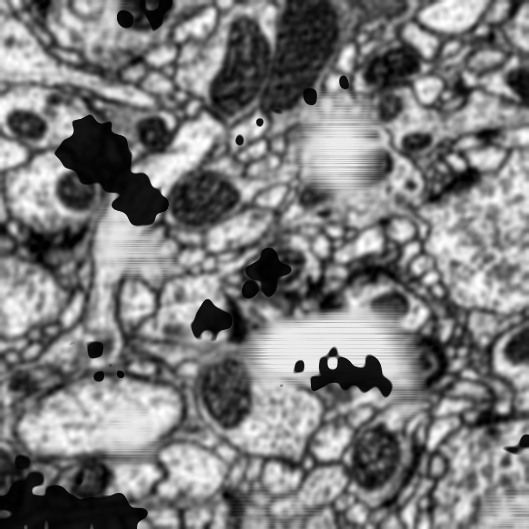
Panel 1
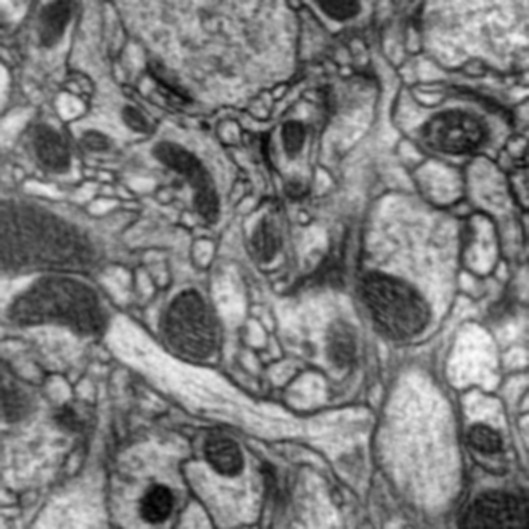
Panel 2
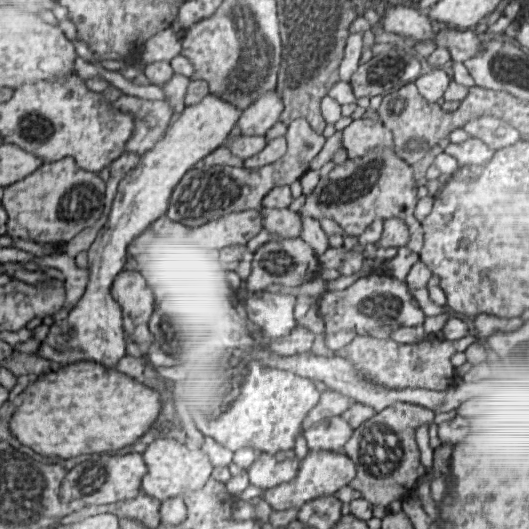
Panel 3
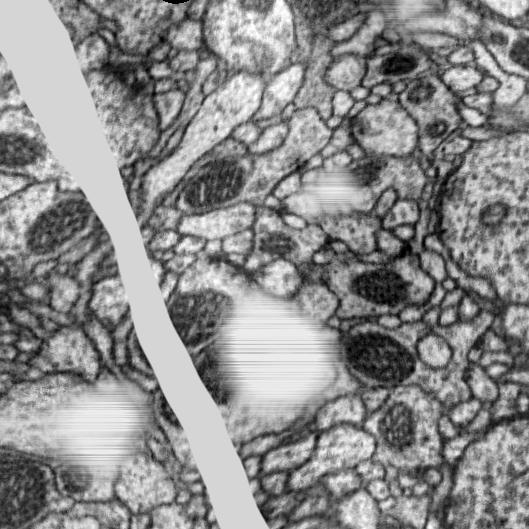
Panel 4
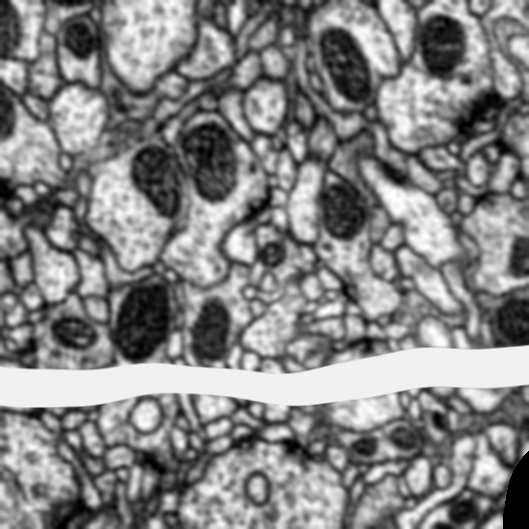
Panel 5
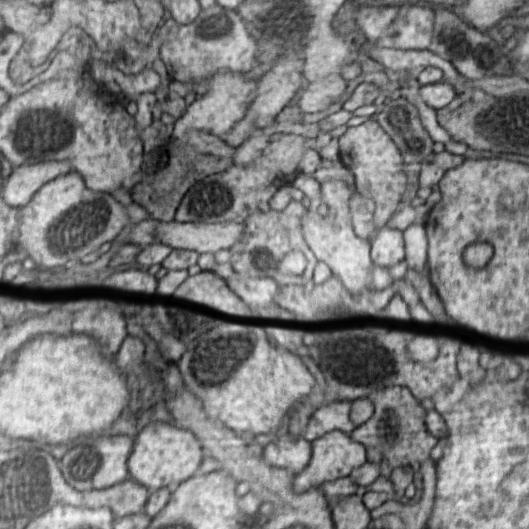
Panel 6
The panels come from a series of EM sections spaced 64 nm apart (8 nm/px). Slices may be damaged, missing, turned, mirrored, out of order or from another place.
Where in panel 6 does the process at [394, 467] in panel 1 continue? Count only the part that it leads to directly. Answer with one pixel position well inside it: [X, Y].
[400, 431]

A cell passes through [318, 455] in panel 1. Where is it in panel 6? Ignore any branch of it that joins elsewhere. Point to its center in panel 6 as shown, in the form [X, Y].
[335, 416]

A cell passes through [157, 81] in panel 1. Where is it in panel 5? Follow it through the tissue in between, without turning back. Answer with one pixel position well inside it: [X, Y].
[476, 173]

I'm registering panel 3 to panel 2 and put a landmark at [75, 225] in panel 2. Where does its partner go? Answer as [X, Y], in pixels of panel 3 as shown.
[317, 85]

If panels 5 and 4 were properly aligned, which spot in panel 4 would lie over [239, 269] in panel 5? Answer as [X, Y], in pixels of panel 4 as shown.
[298, 268]

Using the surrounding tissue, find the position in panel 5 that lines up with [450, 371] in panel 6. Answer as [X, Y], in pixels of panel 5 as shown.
[120, 438]

